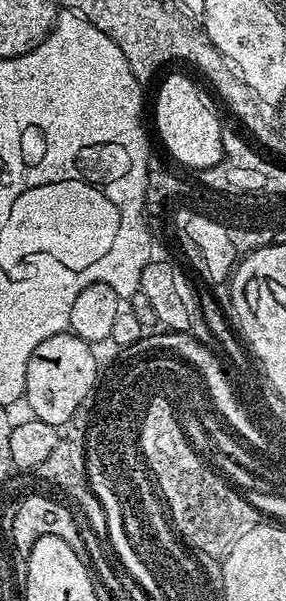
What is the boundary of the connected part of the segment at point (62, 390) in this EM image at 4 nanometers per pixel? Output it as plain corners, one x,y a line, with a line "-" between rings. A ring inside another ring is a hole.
67,330
40,342
32,350
26,367
25,403
30,403
33,419
43,420
55,426
67,425
79,411
76,398
84,394
85,388
94,388
90,379
96,376
98,360
93,356
93,347

